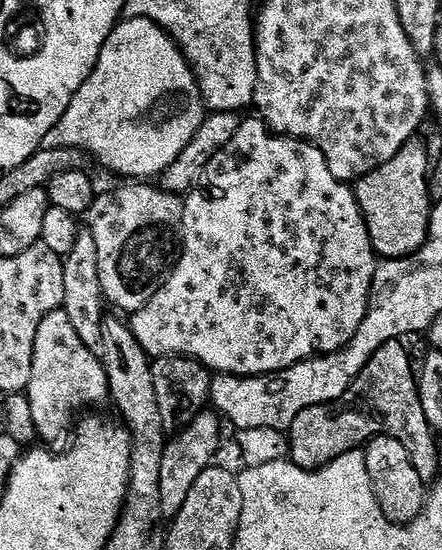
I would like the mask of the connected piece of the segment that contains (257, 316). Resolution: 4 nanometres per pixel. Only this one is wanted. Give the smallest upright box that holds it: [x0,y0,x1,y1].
[128,119,376,376]

